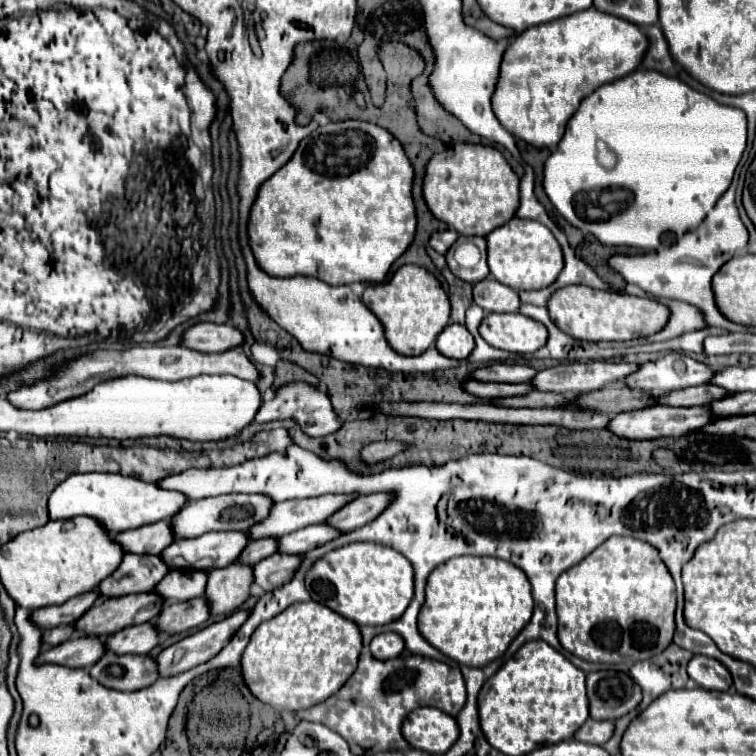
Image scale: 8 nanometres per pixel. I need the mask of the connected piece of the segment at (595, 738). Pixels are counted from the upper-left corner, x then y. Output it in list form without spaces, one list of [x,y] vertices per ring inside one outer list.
[[[589,718],[575,734],[573,738],[579,740],[579,742],[587,742],[587,744],[597,744],[597,746],[603,746],[611,734],[613,734],[613,722],[599,722],[599,720],[593,720]]]

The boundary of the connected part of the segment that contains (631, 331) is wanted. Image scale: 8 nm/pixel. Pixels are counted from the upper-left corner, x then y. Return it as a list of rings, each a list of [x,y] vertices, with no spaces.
[[[565,286],[559,288],[547,302],[551,320],[569,336],[599,342],[599,340],[633,340],[655,334],[669,320],[669,310],[657,300],[637,298],[613,290],[595,290],[587,286]]]

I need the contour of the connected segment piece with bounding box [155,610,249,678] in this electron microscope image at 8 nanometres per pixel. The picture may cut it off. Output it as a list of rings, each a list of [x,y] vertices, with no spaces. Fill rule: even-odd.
[[[237,610],[231,616],[227,616],[225,620],[215,622],[203,630],[197,630],[195,634],[165,648],[155,658],[159,678],[177,676],[199,664],[205,664],[207,660],[217,656],[229,644],[229,640],[239,630],[239,626],[247,620],[247,616],[249,616],[249,612]]]

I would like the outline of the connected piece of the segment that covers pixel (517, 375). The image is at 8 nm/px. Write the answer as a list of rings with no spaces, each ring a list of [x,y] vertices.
[[[491,364],[471,370],[471,378],[483,382],[529,382],[535,370],[519,364]]]

